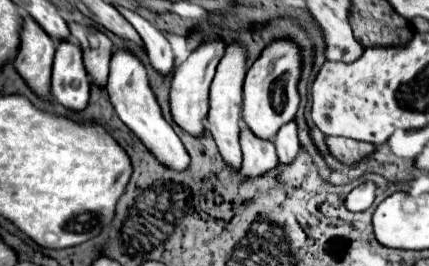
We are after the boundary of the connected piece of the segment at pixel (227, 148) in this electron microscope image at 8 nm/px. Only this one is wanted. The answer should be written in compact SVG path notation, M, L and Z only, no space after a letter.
M230 43L224 57L218 63L216 77L210 87L210 111L208 111L208 129L220 149L220 155L232 165L240 167L242 153L238 143L238 131L242 125L242 85L248 73L248 49L242 43Z

